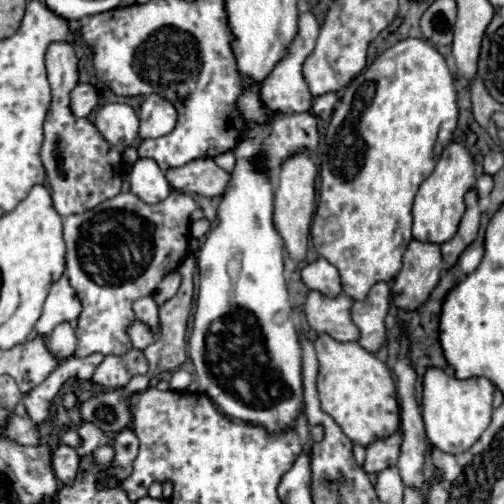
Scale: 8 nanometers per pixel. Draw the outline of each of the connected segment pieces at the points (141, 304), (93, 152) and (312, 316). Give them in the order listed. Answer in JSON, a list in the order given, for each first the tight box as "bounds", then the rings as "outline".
[{"bounds":[132,298,158,328],"outline":[[[140,298],[132,304],[132,308],[138,320],[146,322],[152,328],[158,328],[158,306],[152,298]]]},{"bounds":[42,42,122,216],"outline":[[[54,42],[46,52],[48,82],[52,88],[52,102],[44,120],[42,164],[52,188],[54,208],[60,216],[80,214],[92,210],[104,200],[122,190],[122,154],[112,148],[88,118],[76,118],[70,110],[70,92],[78,84],[78,58],[74,48],[64,42]]]},{"bounds":[304,292,360,342],"outline":[[[310,292],[304,304],[306,320],[316,334],[328,334],[338,342],[356,342],[360,338],[358,326],[350,318],[352,300],[346,294],[328,298],[320,292]]]}]

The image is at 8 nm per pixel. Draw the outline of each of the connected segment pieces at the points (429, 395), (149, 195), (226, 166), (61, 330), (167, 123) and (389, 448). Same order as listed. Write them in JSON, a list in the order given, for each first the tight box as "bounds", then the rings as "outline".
[{"bounds":[422,368,494,454],"outline":[[[428,368],[422,378],[422,418],[430,444],[446,454],[466,452],[488,428],[494,384],[488,378],[458,380],[442,368]]]},{"bounds":[128,158,172,204],"outline":[[[138,158],[138,162],[128,172],[128,180],[130,180],[130,192],[140,196],[140,200],[148,204],[156,204],[172,192],[164,172],[158,168],[154,160],[148,158]]]},{"bounds":[214,152,236,172],"outline":[[[224,152],[224,154],[216,156],[216,158],[214,158],[214,162],[216,162],[222,170],[232,172],[232,170],[234,170],[234,166],[236,166],[236,156],[234,156],[232,152]]]},{"bounds":[46,322,76,360],"outline":[[[68,322],[58,324],[46,344],[48,344],[48,350],[50,350],[58,360],[66,360],[66,358],[74,356],[76,336],[74,336],[72,326],[70,326]]]},{"bounds":[140,94,176,138],"outline":[[[152,94],[144,100],[140,108],[140,138],[160,138],[172,132],[176,126],[176,110],[170,102]]]},{"bounds":[364,434,402,472],"outline":[[[394,434],[386,440],[376,440],[366,448],[366,462],[364,470],[366,472],[382,472],[398,462],[400,456],[400,444],[402,444],[402,434]]]}]

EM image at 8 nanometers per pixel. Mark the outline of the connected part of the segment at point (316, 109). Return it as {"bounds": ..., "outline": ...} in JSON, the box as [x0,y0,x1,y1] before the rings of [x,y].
{"bounds":[312,92,338,122],"outline":[[[332,92],[330,94],[324,94],[324,96],[318,96],[312,102],[312,114],[328,122],[332,118],[332,112],[334,112],[334,104],[336,102],[338,102],[338,98]]]}

